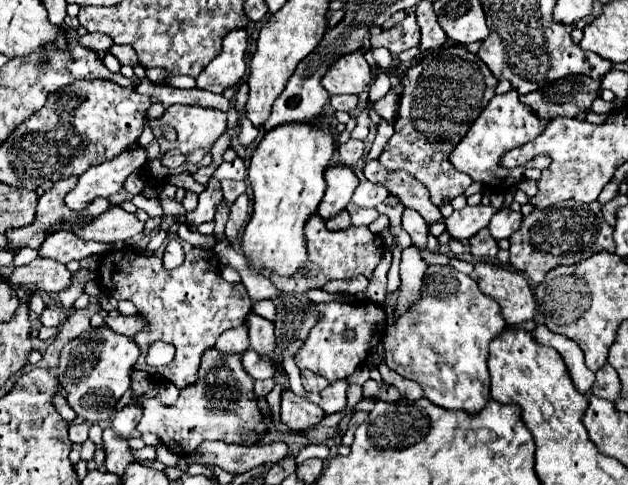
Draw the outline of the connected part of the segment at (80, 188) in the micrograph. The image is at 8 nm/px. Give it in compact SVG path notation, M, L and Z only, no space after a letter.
M141 145L125 149L121 155L113 157L113 161L105 161L105 165L97 165L87 169L73 191L67 193L65 203L71 209L87 207L95 197L111 197L121 191L127 177L141 169L147 163L147 151Z

